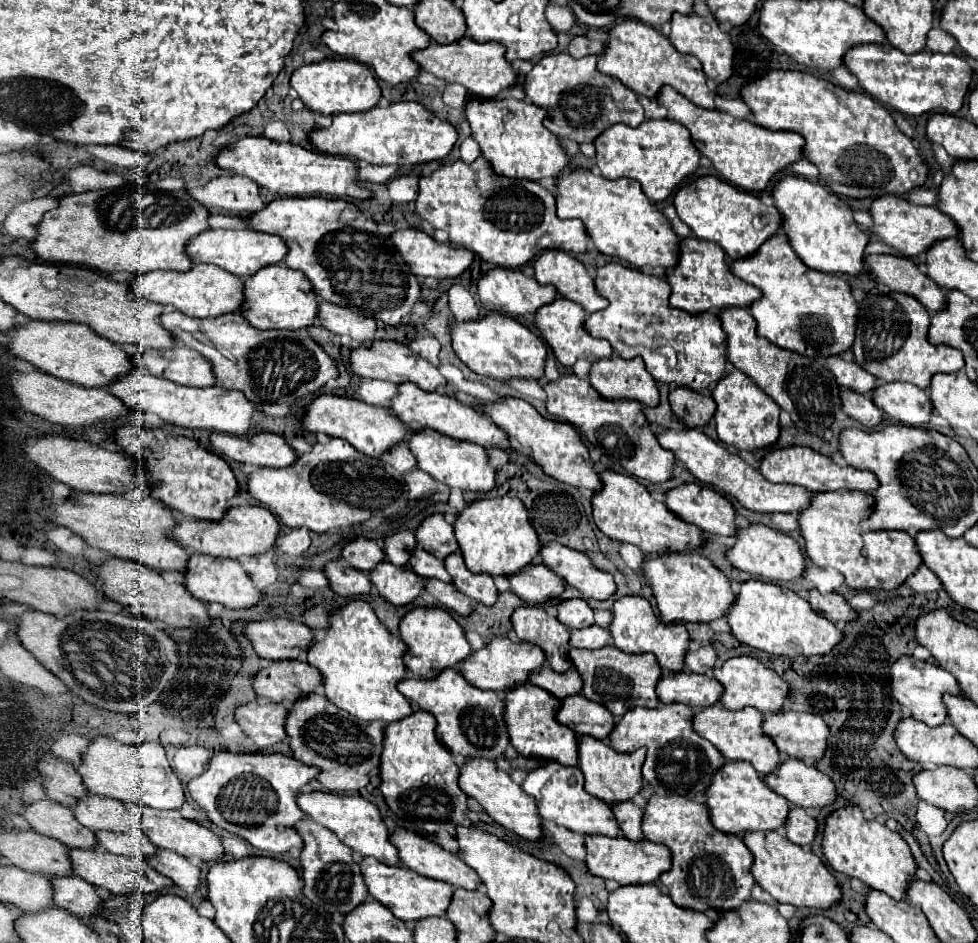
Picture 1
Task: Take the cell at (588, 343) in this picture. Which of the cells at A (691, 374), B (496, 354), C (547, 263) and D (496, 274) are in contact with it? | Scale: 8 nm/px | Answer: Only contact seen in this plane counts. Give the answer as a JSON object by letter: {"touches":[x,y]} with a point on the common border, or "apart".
{"A":{"touches":[597,337]},"B":{"touches":[544,341]},"C":{"touches":[574,302]},"D":{"touches":[546,305]}}

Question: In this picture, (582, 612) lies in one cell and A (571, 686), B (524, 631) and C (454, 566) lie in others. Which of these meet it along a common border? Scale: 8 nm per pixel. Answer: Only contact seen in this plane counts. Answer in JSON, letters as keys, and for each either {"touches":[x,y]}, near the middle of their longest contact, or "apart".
{"A":"apart","B":{"touches":[562,623]},"C":"apart"}

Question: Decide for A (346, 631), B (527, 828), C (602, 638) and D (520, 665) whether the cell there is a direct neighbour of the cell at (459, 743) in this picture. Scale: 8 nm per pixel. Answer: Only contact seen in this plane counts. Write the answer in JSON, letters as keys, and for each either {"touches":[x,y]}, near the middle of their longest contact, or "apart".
{"A":{"touches":[402,693]},"B":{"touches":[480,757]},"C":"apart","D":{"touches":[474,685]}}

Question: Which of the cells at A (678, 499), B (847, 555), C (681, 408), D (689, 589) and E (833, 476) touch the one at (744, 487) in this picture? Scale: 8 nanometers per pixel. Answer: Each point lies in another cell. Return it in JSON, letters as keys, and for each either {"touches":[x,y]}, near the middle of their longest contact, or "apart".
{"A":{"touches":[714,489]},"B":{"touches":[808,503]},"C":{"touches":[691,427]},"D":"apart","E":{"touches":[782,482]}}

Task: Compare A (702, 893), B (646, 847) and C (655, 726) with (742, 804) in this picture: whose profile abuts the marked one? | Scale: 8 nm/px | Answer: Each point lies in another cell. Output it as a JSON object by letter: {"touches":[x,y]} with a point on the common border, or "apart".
{"A":{"touches":[716,827]},"B":"apart","C":{"touches":[710,778]}}

